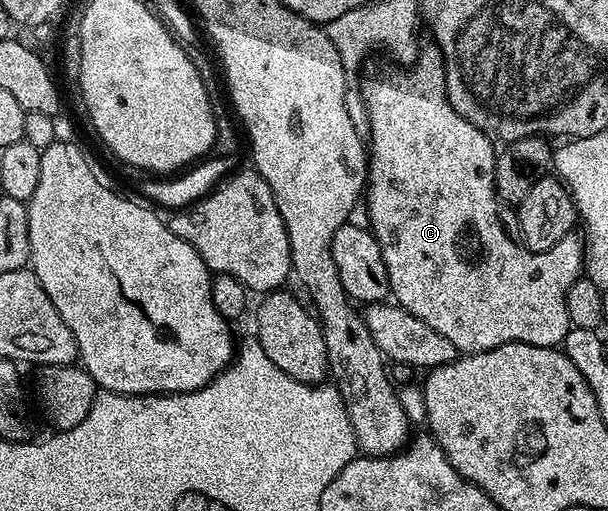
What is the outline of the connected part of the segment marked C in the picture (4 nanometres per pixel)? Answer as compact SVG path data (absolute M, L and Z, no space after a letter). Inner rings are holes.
M436 45L423 46L418 52L418 58L413 64L405 69L394 69L391 75L382 75L379 79L370 79L363 87L360 87L362 102L366 105L366 119L370 123L370 134L368 136L368 182L364 188L364 207L366 203L366 211L370 214L370 223L368 222L369 230L374 233L374 240L380 245L380 253L384 257L384 265L388 273L388 281L390 282L390 295L396 300L397 306L403 307L407 313L414 315L420 321L424 321L424 325L430 325L436 333L440 333L440 337L446 337L448 341L452 341L452 345L459 353L473 353L475 351L491 351L505 343L527 343L528 345L536 345L537 347L558 347L562 340L565 339L570 331L570 318L568 317L568 309L566 308L566 294L568 289L584 271L584 243L581 238L577 239L577 234L571 233L566 235L556 244L551 251L528 251L520 249L520 243L512 234L518 229L518 216L513 206L507 206L502 202L502 199L497 195L497 189L494 187L494 162L496 158L495 140L489 135L485 135L480 129L476 129L476 125L472 125L464 117L460 117L460 113L456 113L456 109L452 109L452 105L448 101L448 93L446 92L446 70L442 64L442 50Z

